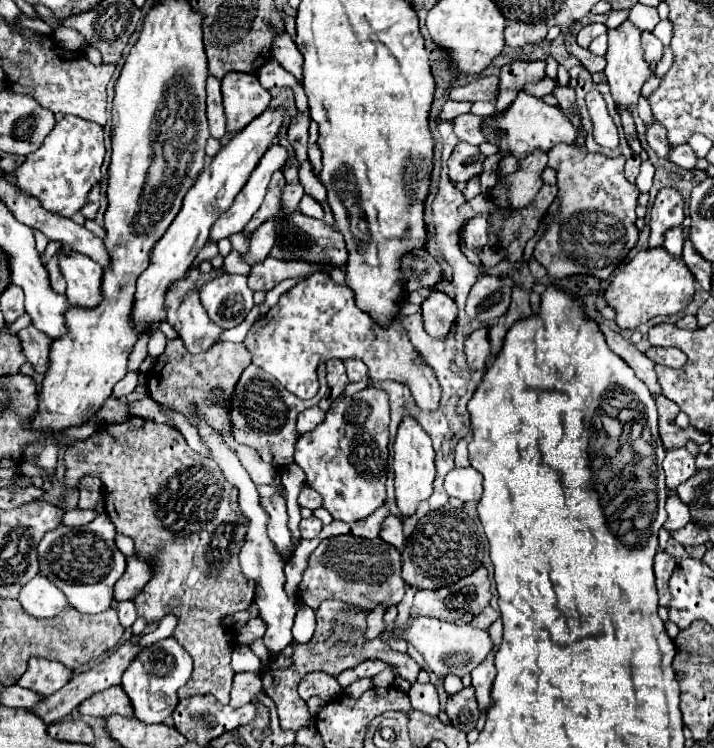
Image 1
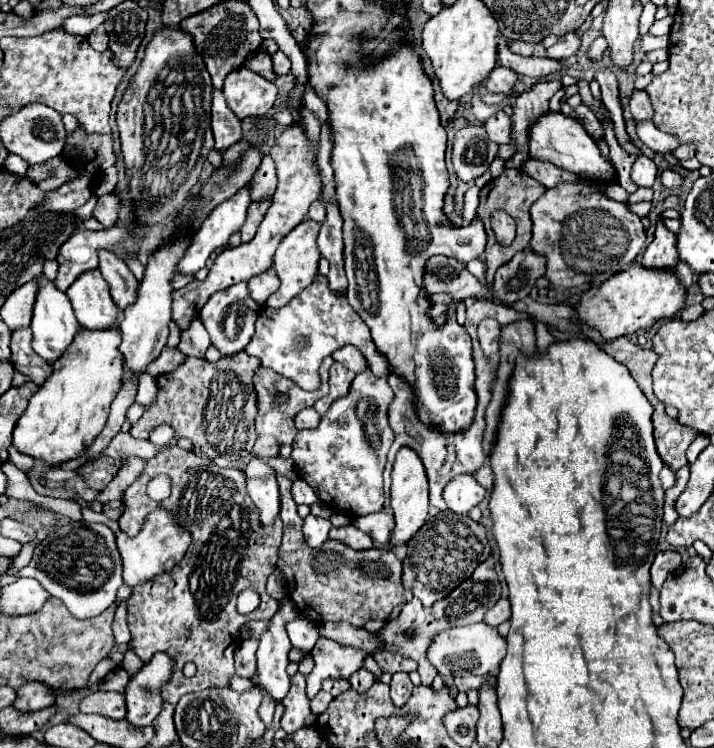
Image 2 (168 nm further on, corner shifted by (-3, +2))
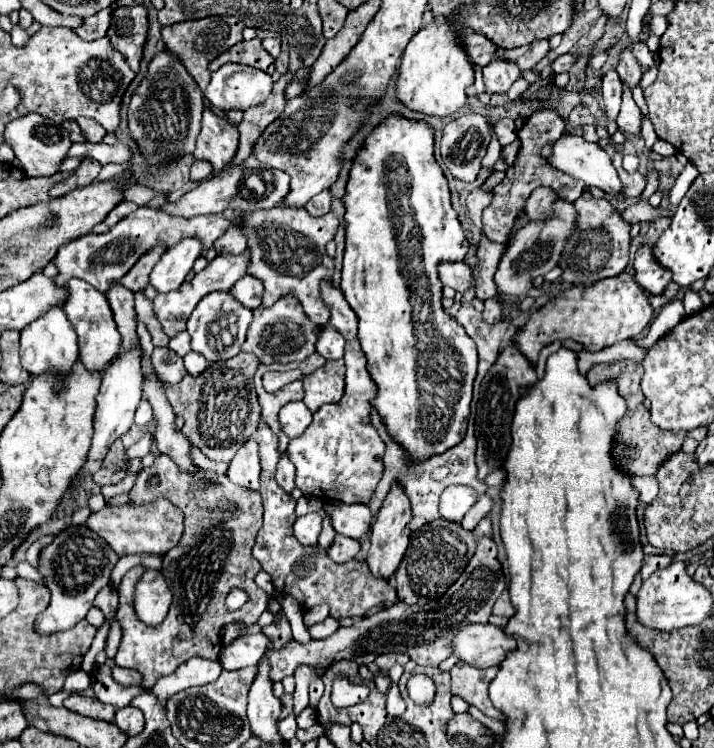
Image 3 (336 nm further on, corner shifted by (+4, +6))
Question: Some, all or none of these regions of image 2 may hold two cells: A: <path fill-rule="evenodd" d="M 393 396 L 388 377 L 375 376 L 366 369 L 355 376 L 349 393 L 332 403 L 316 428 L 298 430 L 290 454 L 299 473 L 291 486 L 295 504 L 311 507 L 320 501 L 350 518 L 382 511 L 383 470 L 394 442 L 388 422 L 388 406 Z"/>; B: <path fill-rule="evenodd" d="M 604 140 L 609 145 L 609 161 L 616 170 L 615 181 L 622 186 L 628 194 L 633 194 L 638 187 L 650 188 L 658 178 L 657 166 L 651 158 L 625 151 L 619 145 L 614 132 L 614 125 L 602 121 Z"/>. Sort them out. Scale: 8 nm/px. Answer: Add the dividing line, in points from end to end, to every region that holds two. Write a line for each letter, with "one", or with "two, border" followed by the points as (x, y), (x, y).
A: two, border (297, 477), (300, 477), (312, 489), (319, 500)
B: two, border (638, 155), (632, 163), (629, 173), (630, 178), (638, 186)

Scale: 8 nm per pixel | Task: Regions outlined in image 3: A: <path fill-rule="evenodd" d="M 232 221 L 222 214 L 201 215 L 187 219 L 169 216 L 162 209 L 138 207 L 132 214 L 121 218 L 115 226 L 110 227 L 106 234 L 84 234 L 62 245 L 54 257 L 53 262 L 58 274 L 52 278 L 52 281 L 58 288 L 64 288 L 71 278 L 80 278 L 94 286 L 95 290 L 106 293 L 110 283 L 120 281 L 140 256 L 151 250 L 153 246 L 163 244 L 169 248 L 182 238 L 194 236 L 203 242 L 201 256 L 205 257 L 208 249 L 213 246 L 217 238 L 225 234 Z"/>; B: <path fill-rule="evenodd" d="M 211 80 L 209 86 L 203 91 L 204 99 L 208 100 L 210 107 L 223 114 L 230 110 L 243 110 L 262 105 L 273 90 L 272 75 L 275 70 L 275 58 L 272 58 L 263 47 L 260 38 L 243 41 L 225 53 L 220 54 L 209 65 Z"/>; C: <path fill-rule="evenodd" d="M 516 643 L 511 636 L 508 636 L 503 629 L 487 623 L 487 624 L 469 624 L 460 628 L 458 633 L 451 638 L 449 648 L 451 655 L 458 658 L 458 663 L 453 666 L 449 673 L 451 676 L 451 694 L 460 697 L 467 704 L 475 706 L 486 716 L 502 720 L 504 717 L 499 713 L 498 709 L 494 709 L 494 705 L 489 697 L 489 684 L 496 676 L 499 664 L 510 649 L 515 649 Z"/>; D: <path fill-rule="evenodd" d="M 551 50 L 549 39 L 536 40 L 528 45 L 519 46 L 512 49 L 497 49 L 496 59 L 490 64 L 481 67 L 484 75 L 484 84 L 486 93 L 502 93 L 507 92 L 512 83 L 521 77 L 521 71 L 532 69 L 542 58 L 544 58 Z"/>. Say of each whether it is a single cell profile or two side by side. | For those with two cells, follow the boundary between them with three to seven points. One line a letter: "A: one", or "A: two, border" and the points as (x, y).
A: one
B: two, border (211, 71), (226, 62), (236, 62), (251, 65), (270, 75)
C: two, border (458, 661), (479, 668), (498, 665)
D: two, border (496, 58), (509, 59), (520, 71)

